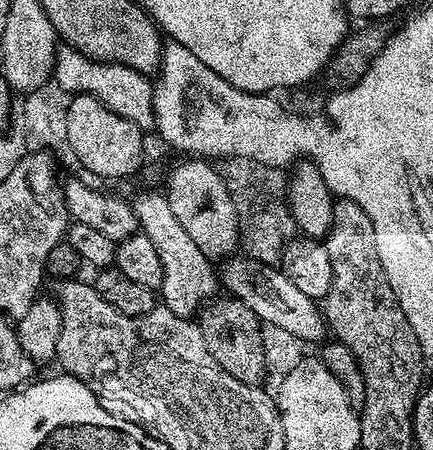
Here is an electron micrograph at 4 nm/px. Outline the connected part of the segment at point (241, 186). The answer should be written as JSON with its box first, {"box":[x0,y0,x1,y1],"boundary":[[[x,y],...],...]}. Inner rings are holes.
{"box":[208,159,298,266],"boundary":[[[219,159],[209,160],[208,163],[213,175],[216,175],[216,179],[220,180],[221,187],[224,187],[224,192],[228,195],[229,202],[232,203],[233,211],[239,215],[241,236],[245,246],[248,245],[249,256],[259,264],[266,263],[275,266],[281,258],[284,244],[298,233],[297,222],[289,205],[289,201],[292,199],[292,183],[297,179],[295,170],[282,171],[283,166],[277,160],[258,162],[253,159]]]}

